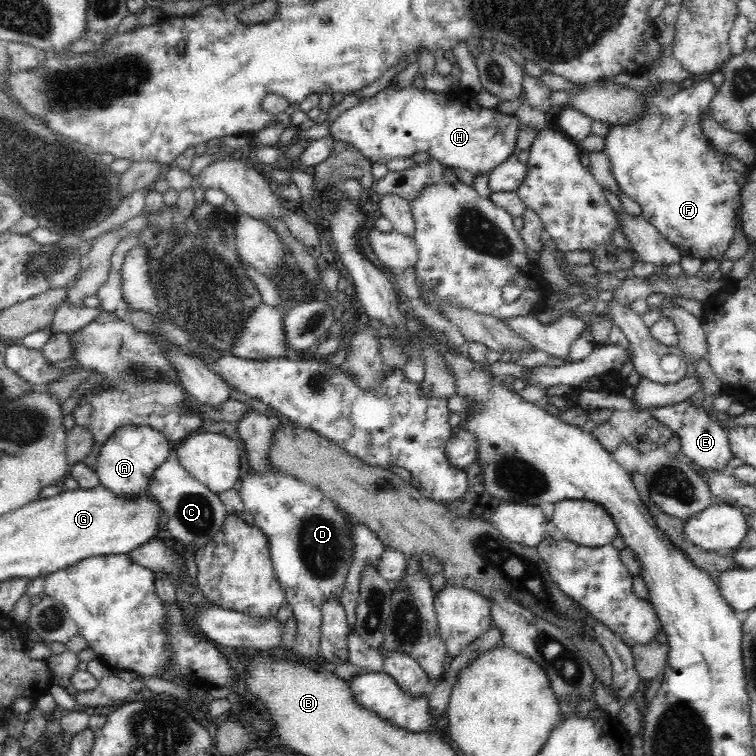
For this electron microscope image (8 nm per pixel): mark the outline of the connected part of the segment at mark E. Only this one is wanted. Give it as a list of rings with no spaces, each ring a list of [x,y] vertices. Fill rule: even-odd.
[[[690,399],[672,406],[647,408],[641,411],[647,411],[653,418],[670,429],[672,433],[678,434],[680,443],[682,443],[681,453],[692,466],[698,465],[706,472],[718,474],[718,472],[724,472],[729,462],[735,458],[731,452],[728,436],[726,436],[725,430],[721,428],[721,424],[710,419],[702,407],[694,406]]]

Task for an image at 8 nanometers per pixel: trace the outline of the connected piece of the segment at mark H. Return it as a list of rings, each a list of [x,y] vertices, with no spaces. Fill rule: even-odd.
[[[380,90],[375,96],[365,98],[360,104],[347,109],[340,114],[334,123],[329,126],[329,135],[334,142],[340,141],[352,145],[360,154],[373,164],[387,164],[393,158],[410,158],[418,152],[427,152],[432,159],[449,168],[463,168],[470,171],[474,178],[489,174],[499,164],[505,163],[513,156],[517,147],[520,121],[516,115],[505,115],[499,112],[490,112],[490,120],[482,120],[482,107],[476,104],[476,112],[470,110],[468,104],[460,102],[458,98],[448,100],[444,94],[436,92],[400,92],[400,90]]]

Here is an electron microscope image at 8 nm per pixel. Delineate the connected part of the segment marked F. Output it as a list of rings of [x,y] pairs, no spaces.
[[[696,80],[690,88],[662,88],[654,98],[648,98],[648,116],[636,118],[626,125],[611,126],[605,138],[603,152],[608,155],[611,171],[619,190],[628,194],[642,208],[643,217],[656,231],[678,247],[684,256],[699,258],[702,264],[710,260],[721,262],[724,252],[736,234],[734,212],[740,208],[740,190],[748,182],[749,167],[738,160],[716,152],[700,130],[700,116],[706,114],[717,88],[711,82]]]

